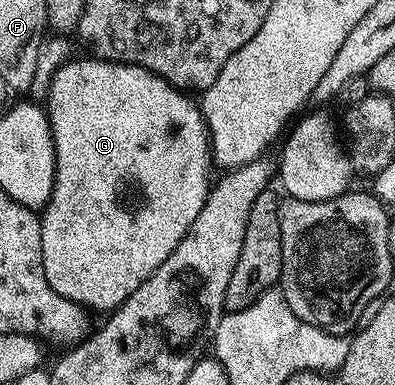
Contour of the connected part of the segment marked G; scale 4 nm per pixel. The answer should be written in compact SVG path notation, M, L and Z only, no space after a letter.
M69 59L63 67L52 77L52 85L46 94L46 112L48 122L52 128L52 138L56 148L56 182L52 188L52 194L47 205L42 210L39 218L40 234L42 235L42 267L46 275L46 283L58 295L81 305L85 310L104 309L111 311L117 309L122 302L182 243L186 231L198 219L198 211L202 211L202 203L206 203L210 180L208 181L208 168L213 168L212 151L208 140L208 124L204 121L204 115L199 104L191 101L187 92L176 89L168 81L142 69L137 65L119 65L117 61L102 61L99 59L87 59L88 61L75 61Z

